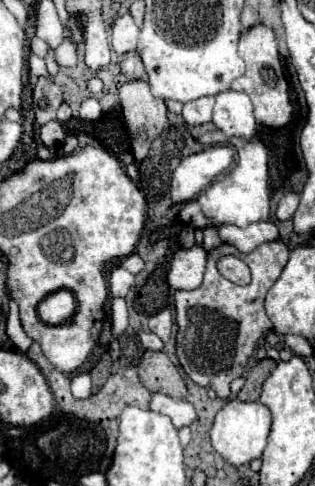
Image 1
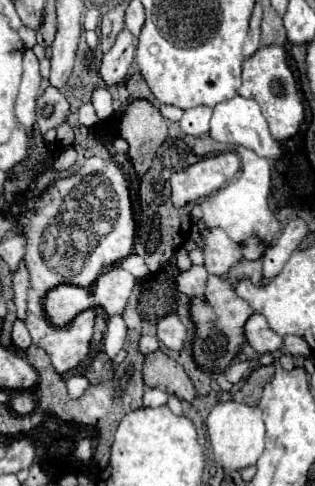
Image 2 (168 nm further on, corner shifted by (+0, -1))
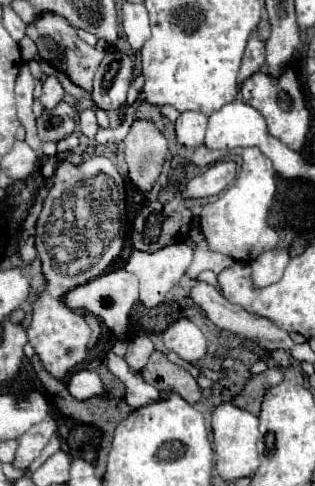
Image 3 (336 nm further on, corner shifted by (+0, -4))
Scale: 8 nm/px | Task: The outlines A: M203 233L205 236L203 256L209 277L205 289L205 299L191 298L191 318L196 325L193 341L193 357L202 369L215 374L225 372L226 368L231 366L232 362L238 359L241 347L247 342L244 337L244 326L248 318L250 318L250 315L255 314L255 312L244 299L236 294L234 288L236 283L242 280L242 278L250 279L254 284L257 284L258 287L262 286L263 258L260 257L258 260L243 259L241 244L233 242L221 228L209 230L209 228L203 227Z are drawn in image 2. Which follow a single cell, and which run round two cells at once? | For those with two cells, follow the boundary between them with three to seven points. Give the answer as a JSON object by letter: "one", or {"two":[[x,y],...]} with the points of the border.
{"A":{"two":[[243,259],[229,270],[227,278],[221,278],[213,274],[209,275]]}}

